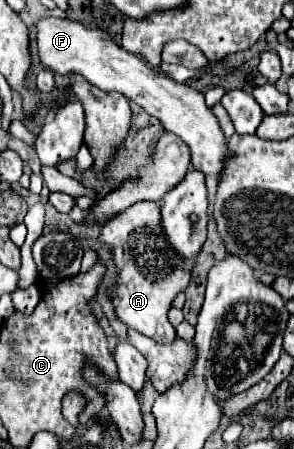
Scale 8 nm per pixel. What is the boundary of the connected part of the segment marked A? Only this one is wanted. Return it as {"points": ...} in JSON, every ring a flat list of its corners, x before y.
{"points":[[138,201,102,225,98,241,112,247,112,259,118,269,116,283,110,289,110,301,116,317,128,327,134,327,160,343,170,343,176,335,176,329,170,325,166,313,172,299,186,289,190,281,190,269,186,267,186,261,182,261,182,257,178,257,178,253,166,245,166,235,160,231,160,227,160,203]]}

